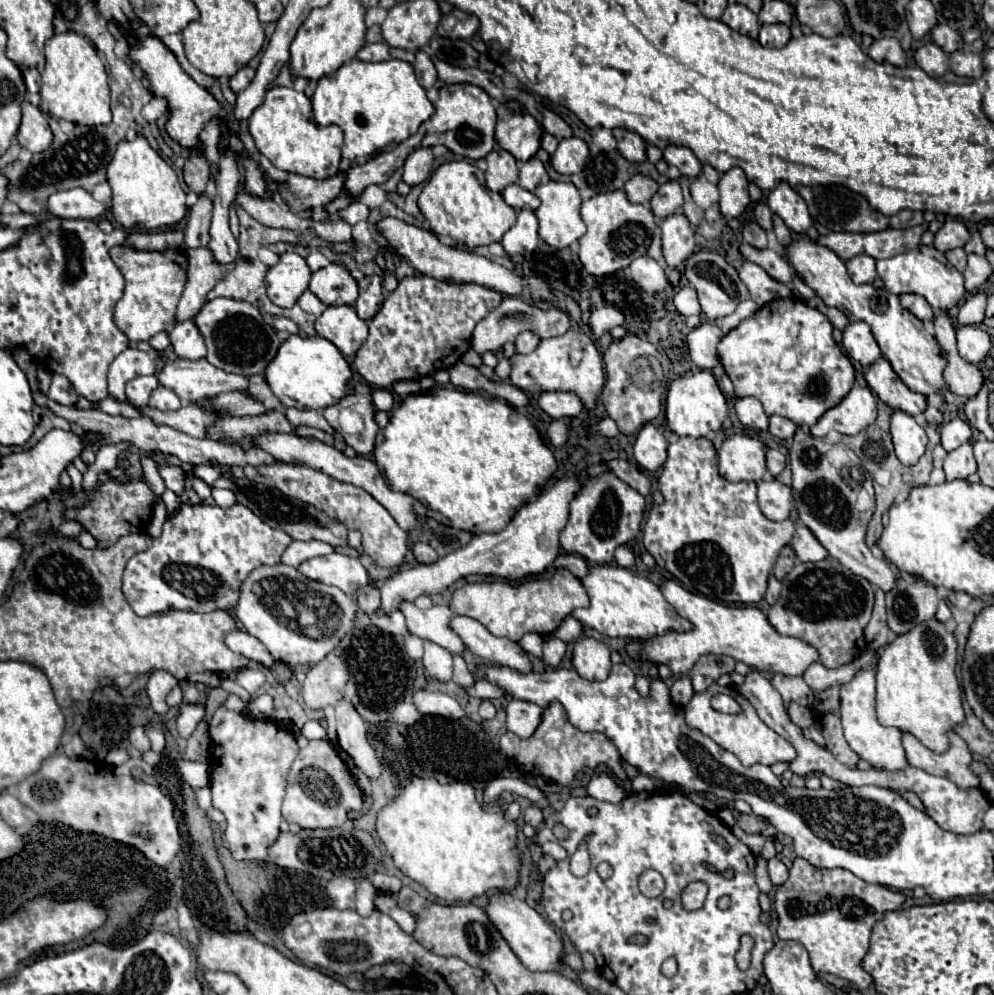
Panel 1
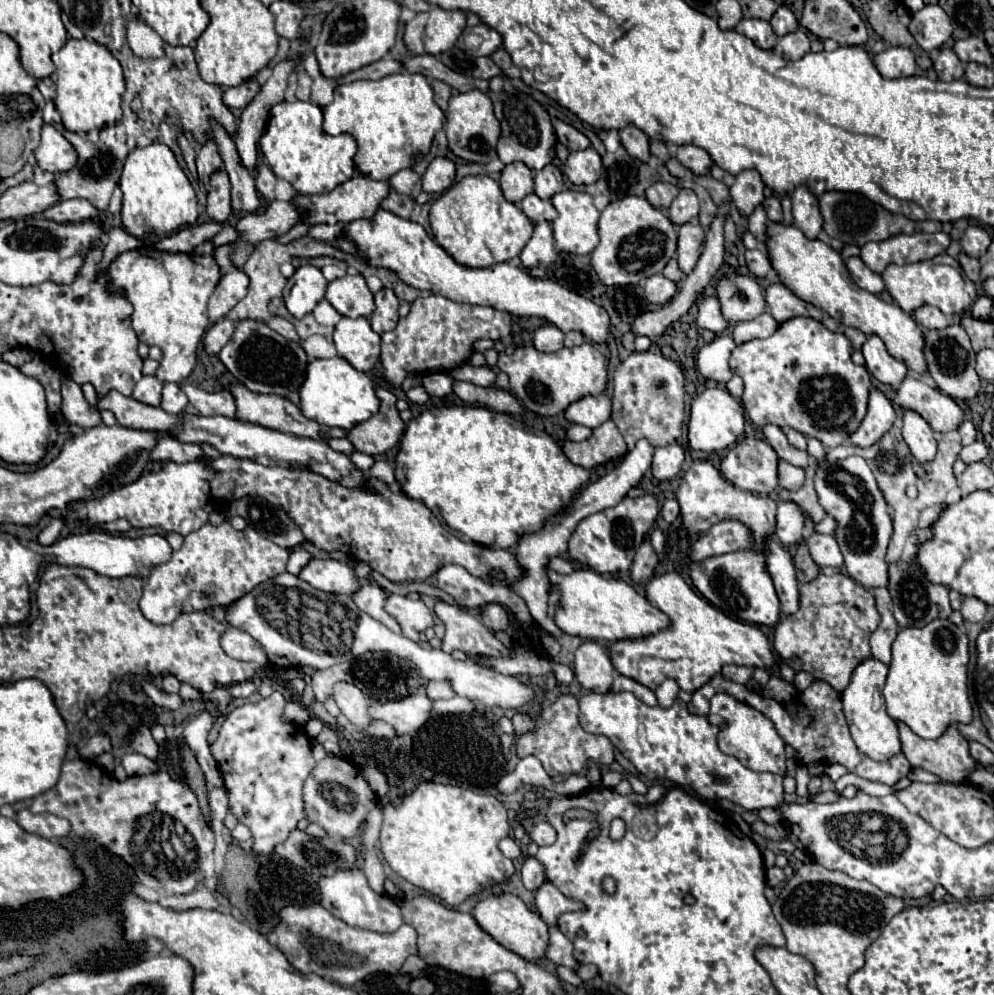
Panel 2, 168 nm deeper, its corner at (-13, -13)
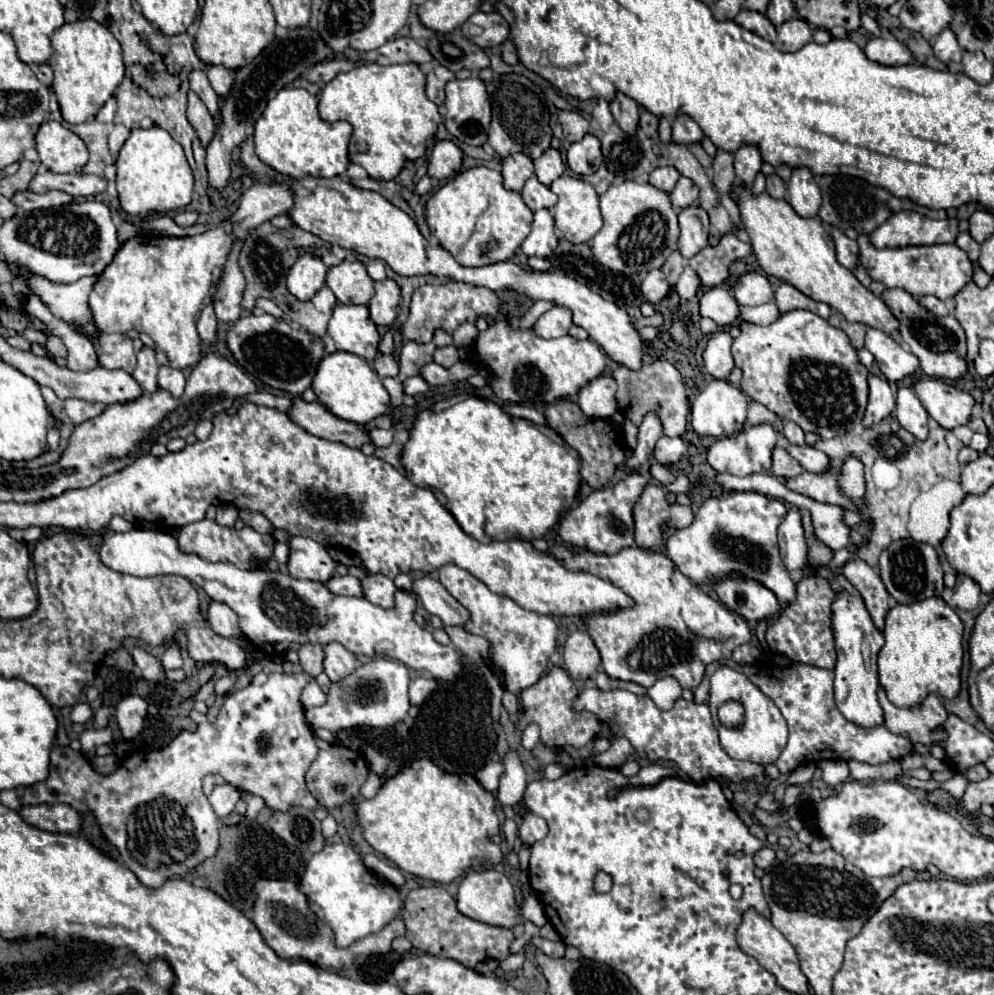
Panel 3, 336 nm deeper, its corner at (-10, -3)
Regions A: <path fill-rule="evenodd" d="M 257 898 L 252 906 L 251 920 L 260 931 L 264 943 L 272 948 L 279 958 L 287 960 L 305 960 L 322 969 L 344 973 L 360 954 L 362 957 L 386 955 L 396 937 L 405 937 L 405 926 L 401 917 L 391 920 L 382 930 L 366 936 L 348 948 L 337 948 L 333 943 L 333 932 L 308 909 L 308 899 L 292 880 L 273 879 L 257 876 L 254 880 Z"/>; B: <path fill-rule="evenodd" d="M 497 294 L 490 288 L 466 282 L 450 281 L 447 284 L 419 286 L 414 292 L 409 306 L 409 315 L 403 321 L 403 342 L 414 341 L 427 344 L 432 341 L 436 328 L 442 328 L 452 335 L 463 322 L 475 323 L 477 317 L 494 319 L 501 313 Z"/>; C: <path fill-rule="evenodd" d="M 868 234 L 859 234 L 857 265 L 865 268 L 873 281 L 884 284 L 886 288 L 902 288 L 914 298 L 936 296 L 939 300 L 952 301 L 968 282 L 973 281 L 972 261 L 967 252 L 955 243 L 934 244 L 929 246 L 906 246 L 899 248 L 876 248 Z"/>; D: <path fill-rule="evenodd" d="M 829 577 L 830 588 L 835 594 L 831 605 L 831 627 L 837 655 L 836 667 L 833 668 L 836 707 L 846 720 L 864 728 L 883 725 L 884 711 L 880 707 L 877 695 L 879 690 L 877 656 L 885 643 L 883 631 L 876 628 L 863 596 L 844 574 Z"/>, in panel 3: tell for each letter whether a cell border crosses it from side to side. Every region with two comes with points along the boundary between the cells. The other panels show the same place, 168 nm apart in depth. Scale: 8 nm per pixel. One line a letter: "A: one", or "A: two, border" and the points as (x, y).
A: one
B: one
C: one
D: one

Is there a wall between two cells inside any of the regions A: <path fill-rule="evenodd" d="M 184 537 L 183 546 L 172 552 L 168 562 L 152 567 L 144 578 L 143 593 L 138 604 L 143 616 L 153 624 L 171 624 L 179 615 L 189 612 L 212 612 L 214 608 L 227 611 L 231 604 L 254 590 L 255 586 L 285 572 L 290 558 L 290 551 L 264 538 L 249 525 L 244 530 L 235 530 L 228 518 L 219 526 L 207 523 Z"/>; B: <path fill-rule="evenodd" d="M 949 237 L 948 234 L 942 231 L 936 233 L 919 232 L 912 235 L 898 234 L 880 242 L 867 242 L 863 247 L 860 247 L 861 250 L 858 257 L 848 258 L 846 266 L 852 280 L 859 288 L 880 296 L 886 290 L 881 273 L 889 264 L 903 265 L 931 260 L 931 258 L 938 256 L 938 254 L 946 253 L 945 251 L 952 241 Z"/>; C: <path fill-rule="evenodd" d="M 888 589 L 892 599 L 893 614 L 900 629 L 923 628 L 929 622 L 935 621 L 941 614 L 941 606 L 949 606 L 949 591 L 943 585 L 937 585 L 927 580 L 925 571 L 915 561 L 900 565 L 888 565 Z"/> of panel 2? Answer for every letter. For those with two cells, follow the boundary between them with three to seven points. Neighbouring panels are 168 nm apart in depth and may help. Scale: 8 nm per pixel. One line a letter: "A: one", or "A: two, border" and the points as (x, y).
A: one
B: two, border (858, 256), (868, 267), (880, 274)
C: one

